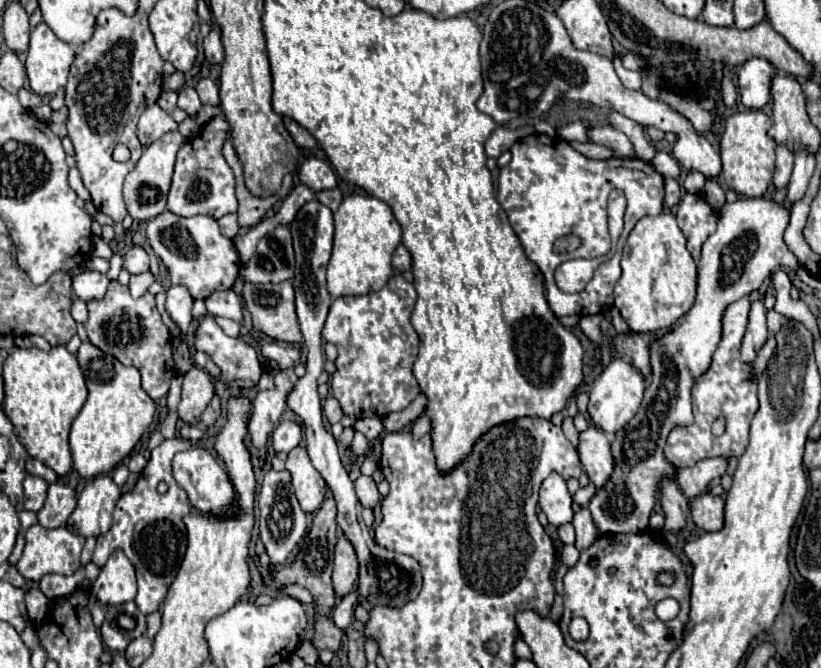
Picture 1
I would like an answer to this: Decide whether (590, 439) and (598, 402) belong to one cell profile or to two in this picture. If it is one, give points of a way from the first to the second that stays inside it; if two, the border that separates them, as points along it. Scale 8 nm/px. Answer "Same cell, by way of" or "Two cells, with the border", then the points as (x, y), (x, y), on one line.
Two cells, with the border (593, 425), (595, 425), (599, 430), (602, 430), (604, 433), (606, 433), (606, 435), (611, 436)

